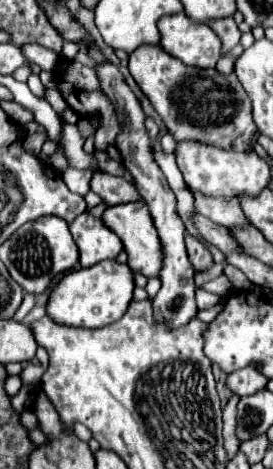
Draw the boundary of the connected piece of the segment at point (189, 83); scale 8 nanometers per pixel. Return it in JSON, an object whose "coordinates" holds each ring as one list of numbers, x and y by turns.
{"coordinates":[[143,44,129,54,129,72,149,98,157,114,163,118,167,130,175,140,201,140,215,146,235,150,249,150,257,132,253,126,249,98,235,74,219,74,215,68,203,70,183,64,167,54,159,44]]}

